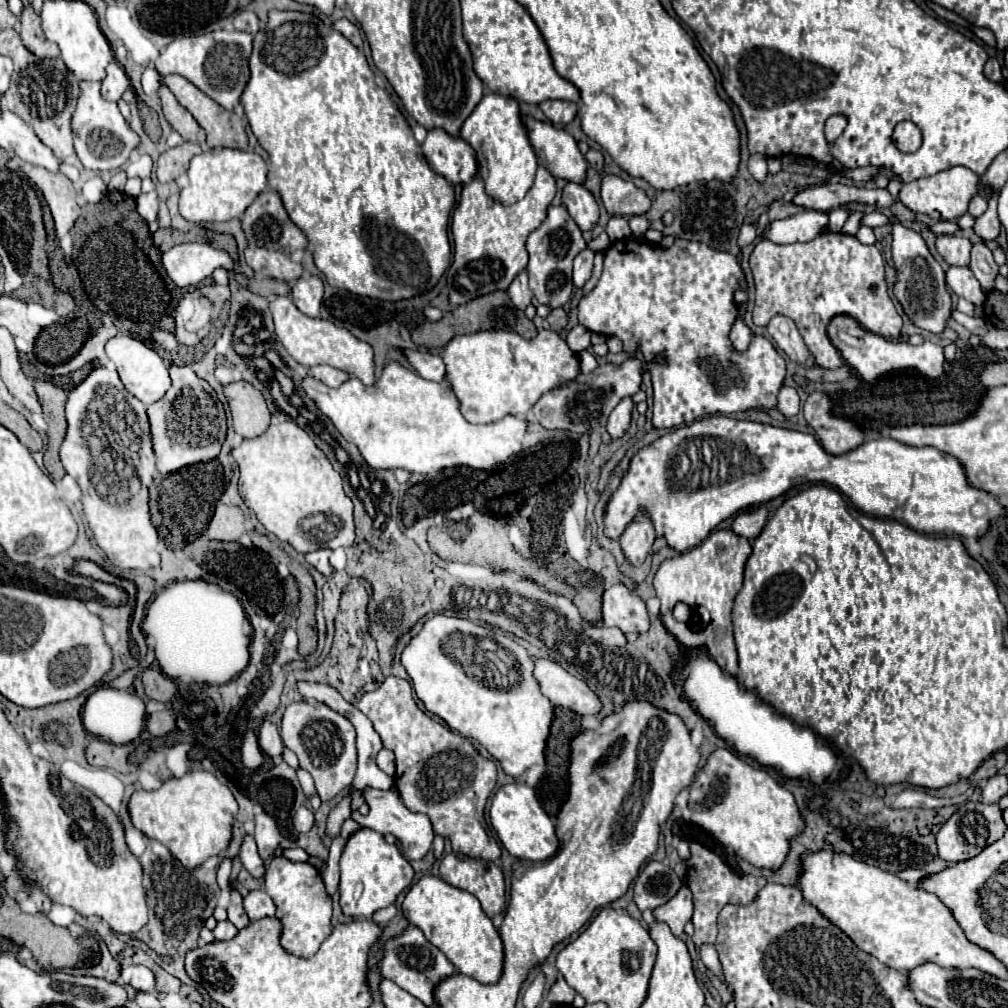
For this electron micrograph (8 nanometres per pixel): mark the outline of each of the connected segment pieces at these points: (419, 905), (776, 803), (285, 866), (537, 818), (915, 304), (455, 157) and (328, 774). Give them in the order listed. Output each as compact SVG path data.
M423 876L405 896L403 914L413 926L421 928L425 938L453 962L459 974L471 976L483 984L499 982L503 972L501 936L473 894L459 890L441 878Z
M725 748L707 758L707 764L689 786L689 808L693 824L711 832L755 868L779 870L791 850L791 840L803 832L803 818L793 794L763 768L745 764Z
M283 856L271 860L265 890L277 906L277 918L283 922L281 944L287 952L297 956L313 956L321 942L331 934L331 898L325 892L321 874L309 862L289 862Z
M527 784L501 786L497 790L497 794L493 796L489 816L491 816L491 824L493 824L501 844L515 858L539 862L539 860L551 858L559 848L559 840L555 836L555 824L551 822L547 812L539 804L539 800L535 796L535 790Z
M893 222L891 256L897 274L897 280L893 284L893 296L903 306L903 312L911 318L911 322L917 328L927 330L931 334L943 334L951 318L953 304L951 304L951 294L947 292L945 272L927 250L925 240L917 232L903 228L899 222Z
M429 130L423 154L429 166L451 184L465 186L477 174L475 150L465 140L453 138L443 130Z
M295 702L285 708L281 738L285 748L293 750L303 770L307 770L323 802L335 798L345 784L351 784L357 770L357 748L353 724L321 702Z

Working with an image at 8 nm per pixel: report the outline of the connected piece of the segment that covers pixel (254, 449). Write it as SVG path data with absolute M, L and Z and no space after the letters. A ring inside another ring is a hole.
M295 422L271 424L265 434L253 440L245 440L239 448L235 448L233 458L241 468L239 478L241 498L255 512L259 522L279 540L289 542L297 552L303 554L319 548L339 548L353 544L355 540L353 502L343 492L343 478L301 426L297 426Z

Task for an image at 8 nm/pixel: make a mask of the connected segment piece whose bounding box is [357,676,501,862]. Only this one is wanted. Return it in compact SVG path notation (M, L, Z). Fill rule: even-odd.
M387 676L385 682L373 690L363 694L357 708L373 722L375 730L379 732L383 746L395 752L397 758L397 774L395 774L395 786L405 802L405 806L411 812L423 812L431 818L435 834L441 834L443 838L451 840L453 852L467 854L471 858L483 858L483 860L499 860L501 848L493 838L487 834L485 828L485 804L497 784L497 768L491 760L479 756L471 744L469 738L451 732L445 724L425 714L417 702L413 700L411 684L397 676Z

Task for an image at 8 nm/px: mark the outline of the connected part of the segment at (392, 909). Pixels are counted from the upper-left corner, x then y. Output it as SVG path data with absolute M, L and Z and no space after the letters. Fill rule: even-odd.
M395 903L391 904L389 907L377 911L373 915L373 921L377 922L379 925L387 924L397 913Z

